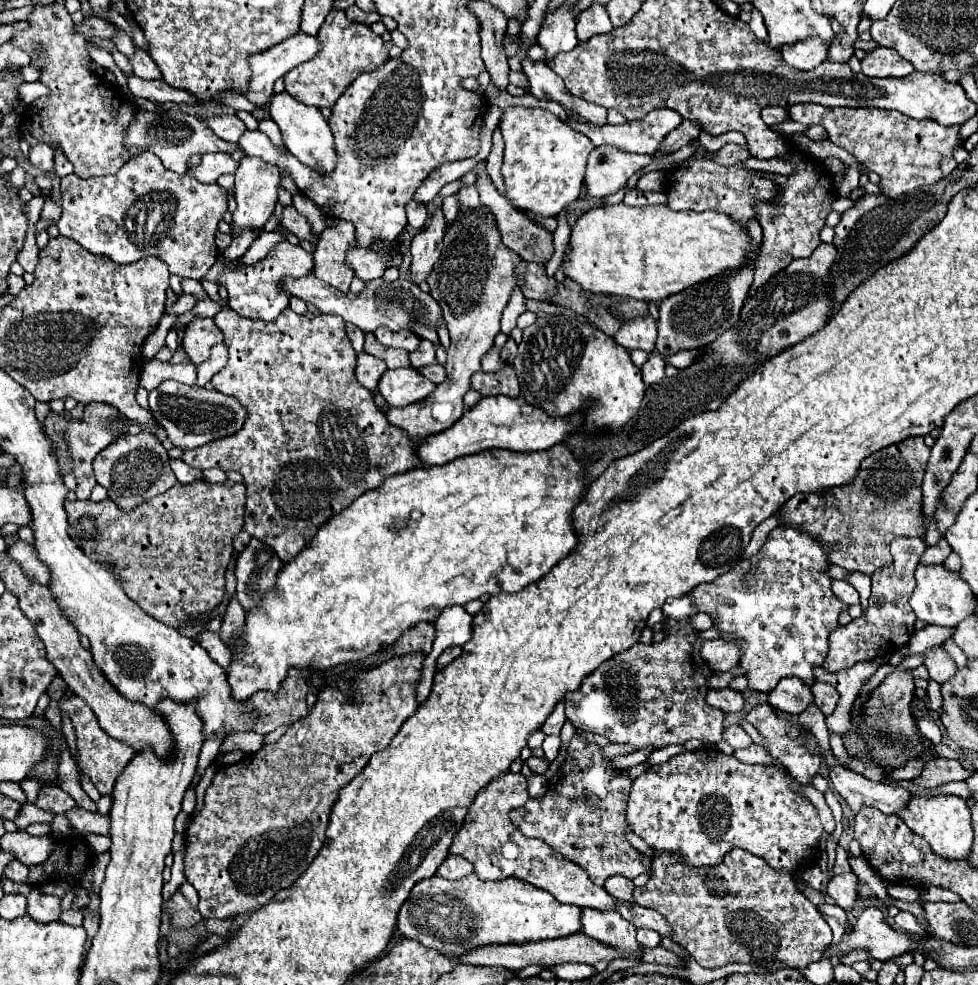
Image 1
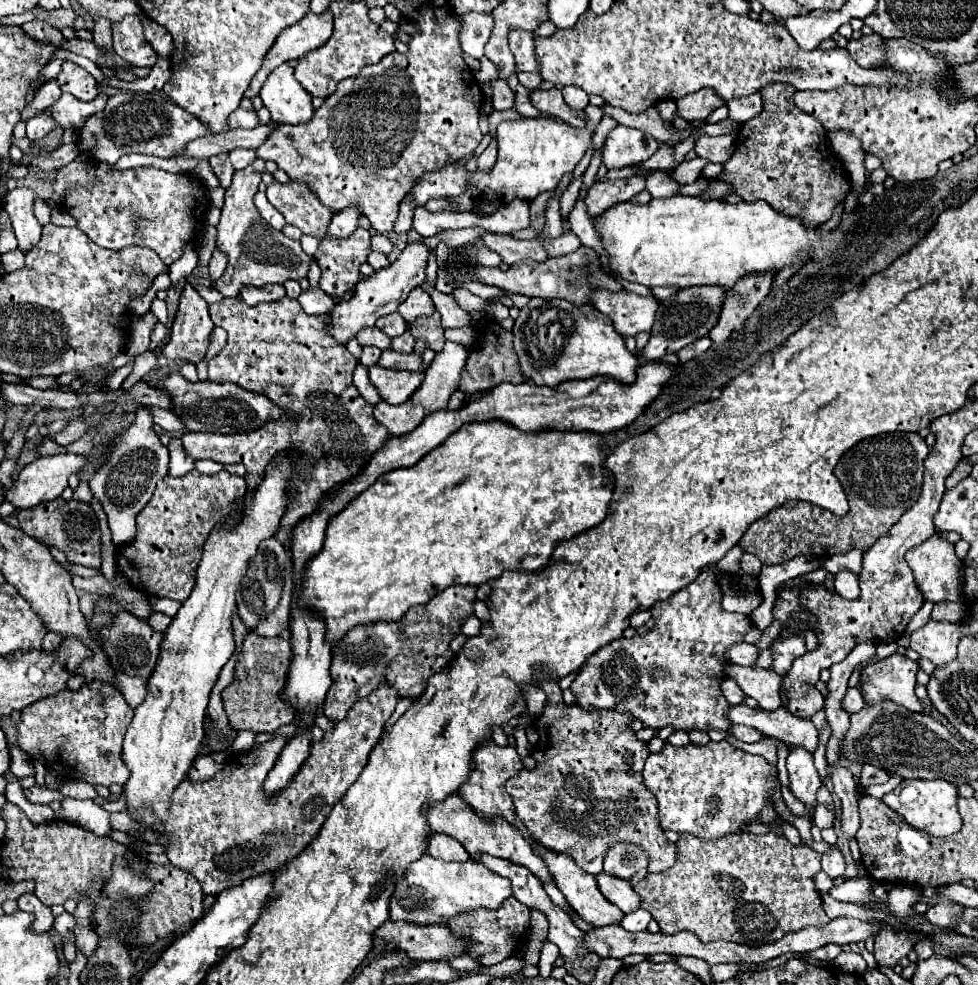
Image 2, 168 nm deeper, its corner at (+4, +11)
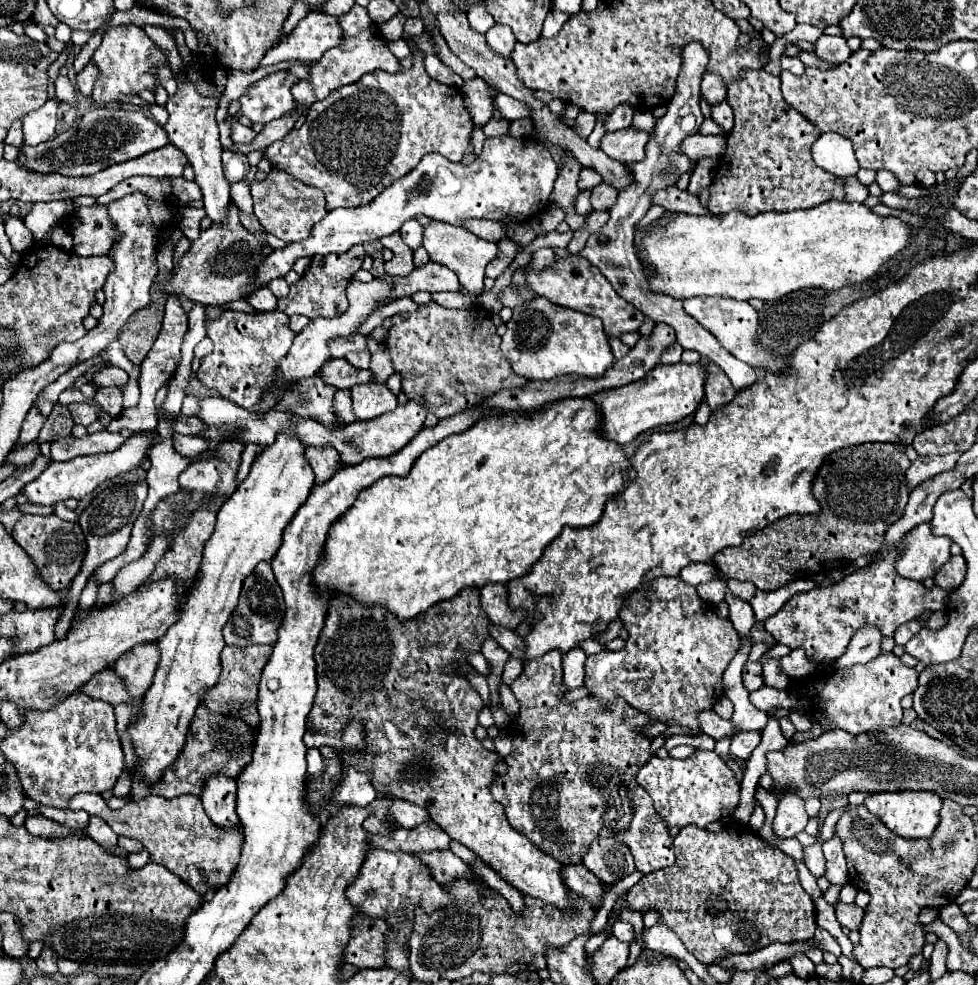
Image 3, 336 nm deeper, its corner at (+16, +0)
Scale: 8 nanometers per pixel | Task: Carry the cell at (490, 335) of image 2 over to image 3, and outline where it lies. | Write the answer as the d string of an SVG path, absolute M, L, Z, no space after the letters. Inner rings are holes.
M430 301L414 313L398 313L386 347L392 353L394 369L402 373L402 391L408 399L422 401L438 419L446 419L472 405L482 403L500 389L512 389L526 383L516 375L500 351L500 335L482 307L446 309Z

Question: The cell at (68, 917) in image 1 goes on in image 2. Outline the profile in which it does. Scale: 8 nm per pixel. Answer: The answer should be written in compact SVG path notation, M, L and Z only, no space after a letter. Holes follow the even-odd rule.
M62 912L56 922L54 922L54 930L62 936L62 942L64 942L64 956L68 966L74 962L74 956L76 956L76 948L74 948L74 924L76 924L76 918L68 912Z

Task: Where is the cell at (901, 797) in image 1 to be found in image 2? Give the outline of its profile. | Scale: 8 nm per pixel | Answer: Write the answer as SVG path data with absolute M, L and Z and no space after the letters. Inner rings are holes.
M730 704L726 718L730 720L730 724L752 726L764 736L782 740L784 744L802 746L808 752L814 752L818 746L818 732L814 724L810 720L796 718L784 706L766 712L762 708L748 708L746 704Z

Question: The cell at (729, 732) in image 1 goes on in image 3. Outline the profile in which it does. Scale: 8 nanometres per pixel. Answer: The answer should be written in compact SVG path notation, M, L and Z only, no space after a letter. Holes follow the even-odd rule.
M742 731L736 737L732 737L730 751L736 757L740 757L740 759L746 761L758 743L760 743L760 731Z

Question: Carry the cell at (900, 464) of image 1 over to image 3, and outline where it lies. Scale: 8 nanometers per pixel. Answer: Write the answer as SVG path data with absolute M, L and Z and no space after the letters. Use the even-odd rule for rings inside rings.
M864 443L848 449L840 449L826 457L814 479L814 497L822 505L820 515L786 515L772 525L752 533L740 547L724 547L716 553L716 569L730 579L750 581L762 591L774 591L778 585L786 585L792 579L810 579L816 573L830 573L834 569L846 569L850 561L876 553L884 543L884 533L892 523L900 519L908 503L906 469L910 459L894 443Z

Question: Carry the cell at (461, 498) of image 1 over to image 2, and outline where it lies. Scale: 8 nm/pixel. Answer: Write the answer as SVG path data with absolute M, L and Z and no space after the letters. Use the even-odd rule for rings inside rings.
M492 420L492 422L468 422L450 438L446 438L444 444L440 444L436 450L426 454L416 466L412 468L398 468L384 476L380 476L372 488L368 488L362 496L352 500L340 514L332 518L332 522L326 528L324 548L320 554L316 554L308 562L308 570L302 578L302 594L300 594L300 608L310 608L312 612L318 612L324 616L328 632L326 638L330 642L336 642L340 636L346 634L346 630L354 628L356 624L370 624L376 620L400 620L408 608L416 604L426 604L434 594L442 592L444 588L452 584L474 584L480 586L492 578L500 578L506 570L522 570L522 572L536 572L544 566L548 566L552 558L552 550L558 542L570 540L572 536L600 524L608 514L608 504L612 498L612 474L608 474L606 466L606 452L602 450L602 436L594 432L576 432L576 430L544 430L534 434L524 434L522 430L516 430L514 426L508 426L508 422Z

